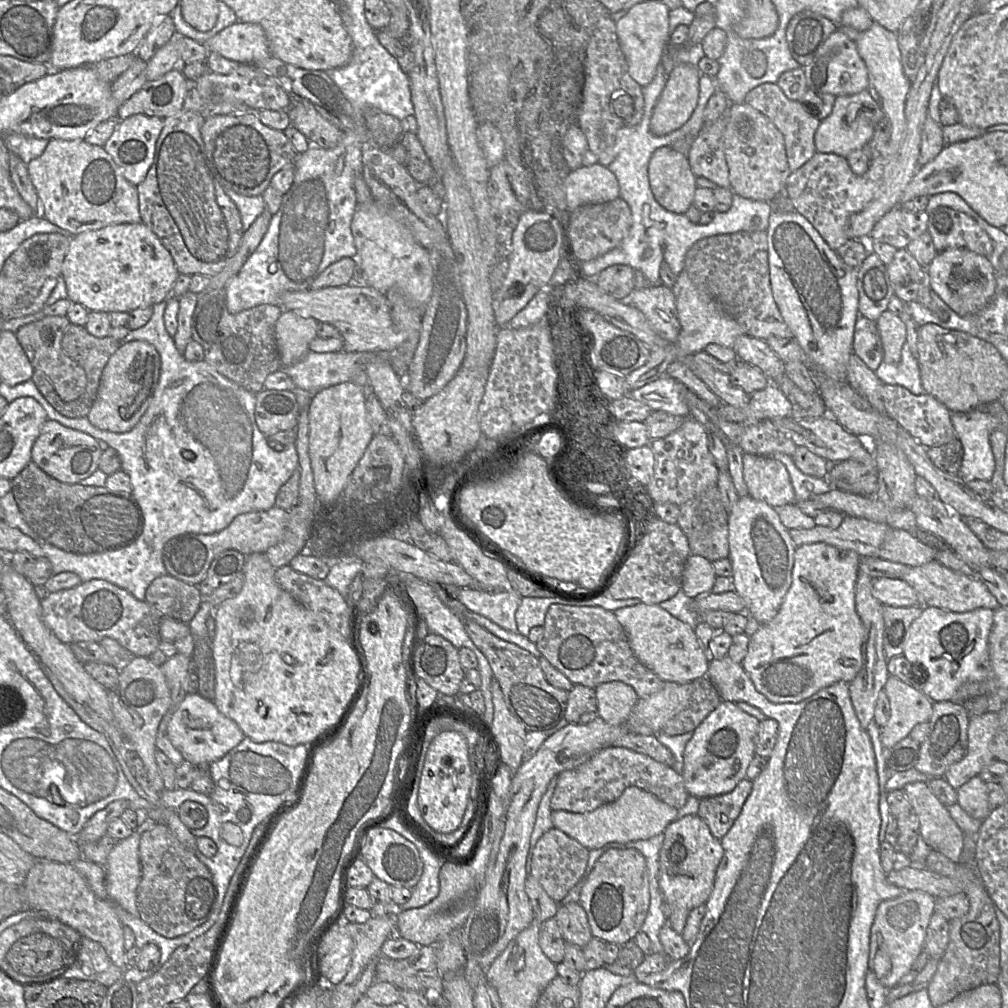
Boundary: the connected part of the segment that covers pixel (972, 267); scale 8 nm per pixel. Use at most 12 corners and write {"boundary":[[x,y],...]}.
{"boundary":[[966,248],[938,252],[931,290],[959,316],[995,295],[990,260]]}

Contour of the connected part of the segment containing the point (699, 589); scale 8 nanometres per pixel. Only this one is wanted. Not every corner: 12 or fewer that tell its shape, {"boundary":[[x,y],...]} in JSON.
{"boundary":[[690,554],[681,590],[689,598],[712,591],[712,562]]}

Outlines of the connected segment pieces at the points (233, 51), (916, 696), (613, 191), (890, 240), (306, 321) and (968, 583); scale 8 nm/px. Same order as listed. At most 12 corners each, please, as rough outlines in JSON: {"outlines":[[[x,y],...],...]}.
{"outlines":[[[237,21],[205,47],[239,64],[271,56],[259,24]],[[888,676],[891,715],[883,747],[929,722],[933,703],[921,690]],[[598,163],[571,170],[566,206],[619,197],[614,174]],[[896,206],[870,232],[897,249],[928,231],[929,214]],[[283,310],[274,328],[282,368],[317,336],[312,317]],[[934,560],[901,579],[922,606],[996,610],[987,587]]]}

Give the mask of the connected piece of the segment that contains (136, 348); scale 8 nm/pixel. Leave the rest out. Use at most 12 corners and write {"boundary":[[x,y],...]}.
{"boundary":[[122,343],[106,363],[86,416],[130,431],[147,410],[160,356]]}

